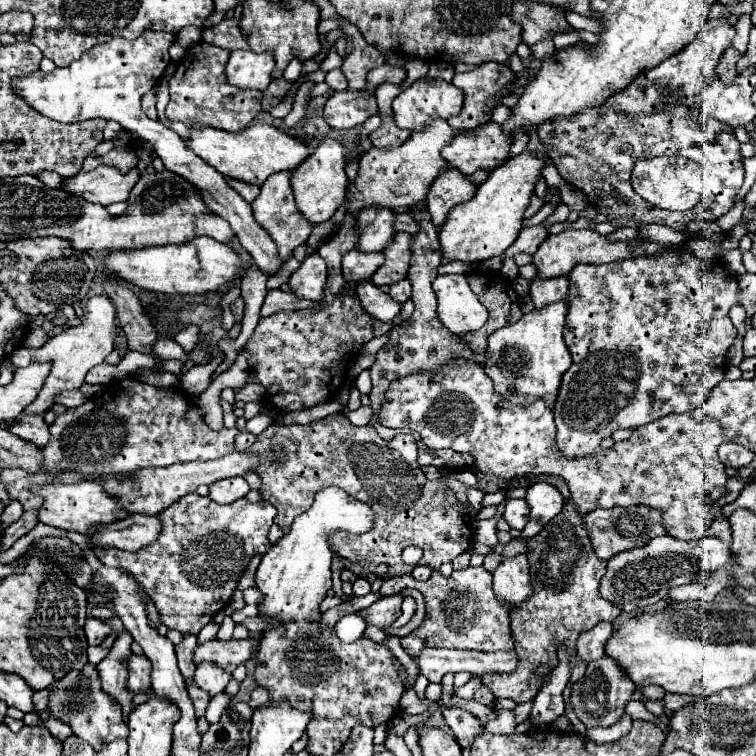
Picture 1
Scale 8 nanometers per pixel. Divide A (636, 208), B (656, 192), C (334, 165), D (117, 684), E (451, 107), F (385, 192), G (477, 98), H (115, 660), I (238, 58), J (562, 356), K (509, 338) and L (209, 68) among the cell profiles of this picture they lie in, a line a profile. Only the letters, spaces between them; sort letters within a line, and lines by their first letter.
A
B
C
D H
E
F
G
I
J K
L

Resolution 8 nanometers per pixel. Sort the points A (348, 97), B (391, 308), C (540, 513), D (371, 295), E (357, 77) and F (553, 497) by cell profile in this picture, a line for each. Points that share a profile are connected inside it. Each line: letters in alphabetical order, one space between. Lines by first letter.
A
B D
C F
E

